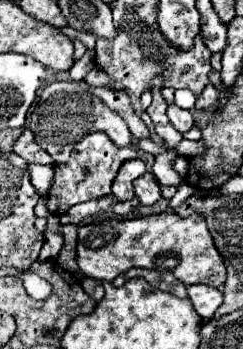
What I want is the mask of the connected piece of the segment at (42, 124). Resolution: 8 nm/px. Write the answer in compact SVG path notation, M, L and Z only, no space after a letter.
M82 82L48 84L38 96L34 114L30 114L30 130L34 132L36 142L56 162L68 160L68 144L76 144L78 140L82 140L82 136L88 136L98 130L108 134L112 142L118 146L132 144L132 136L130 136L130 130L126 128L126 122L114 110L110 110L98 96L86 92L86 88L82 88Z

